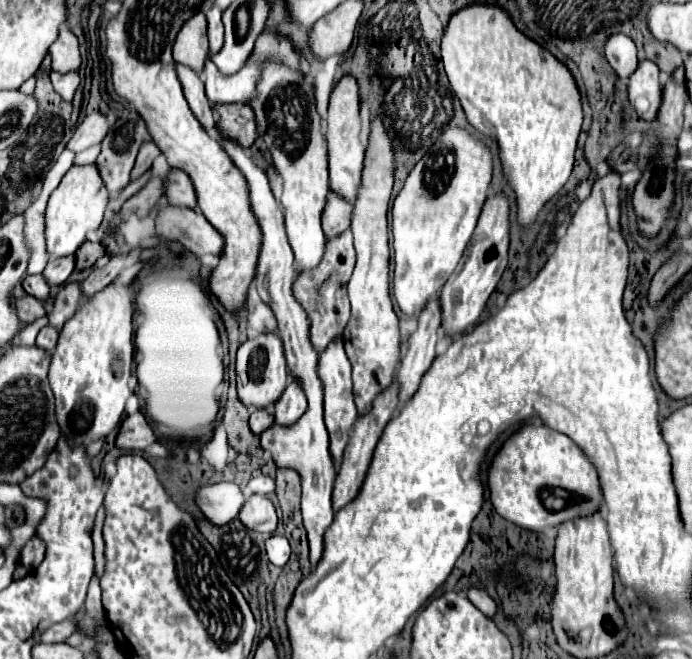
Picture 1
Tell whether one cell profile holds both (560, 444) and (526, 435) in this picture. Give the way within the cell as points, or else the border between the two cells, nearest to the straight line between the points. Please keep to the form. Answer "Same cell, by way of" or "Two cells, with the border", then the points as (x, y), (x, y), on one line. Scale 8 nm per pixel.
Same cell, by way of (543, 444), (535, 436)

